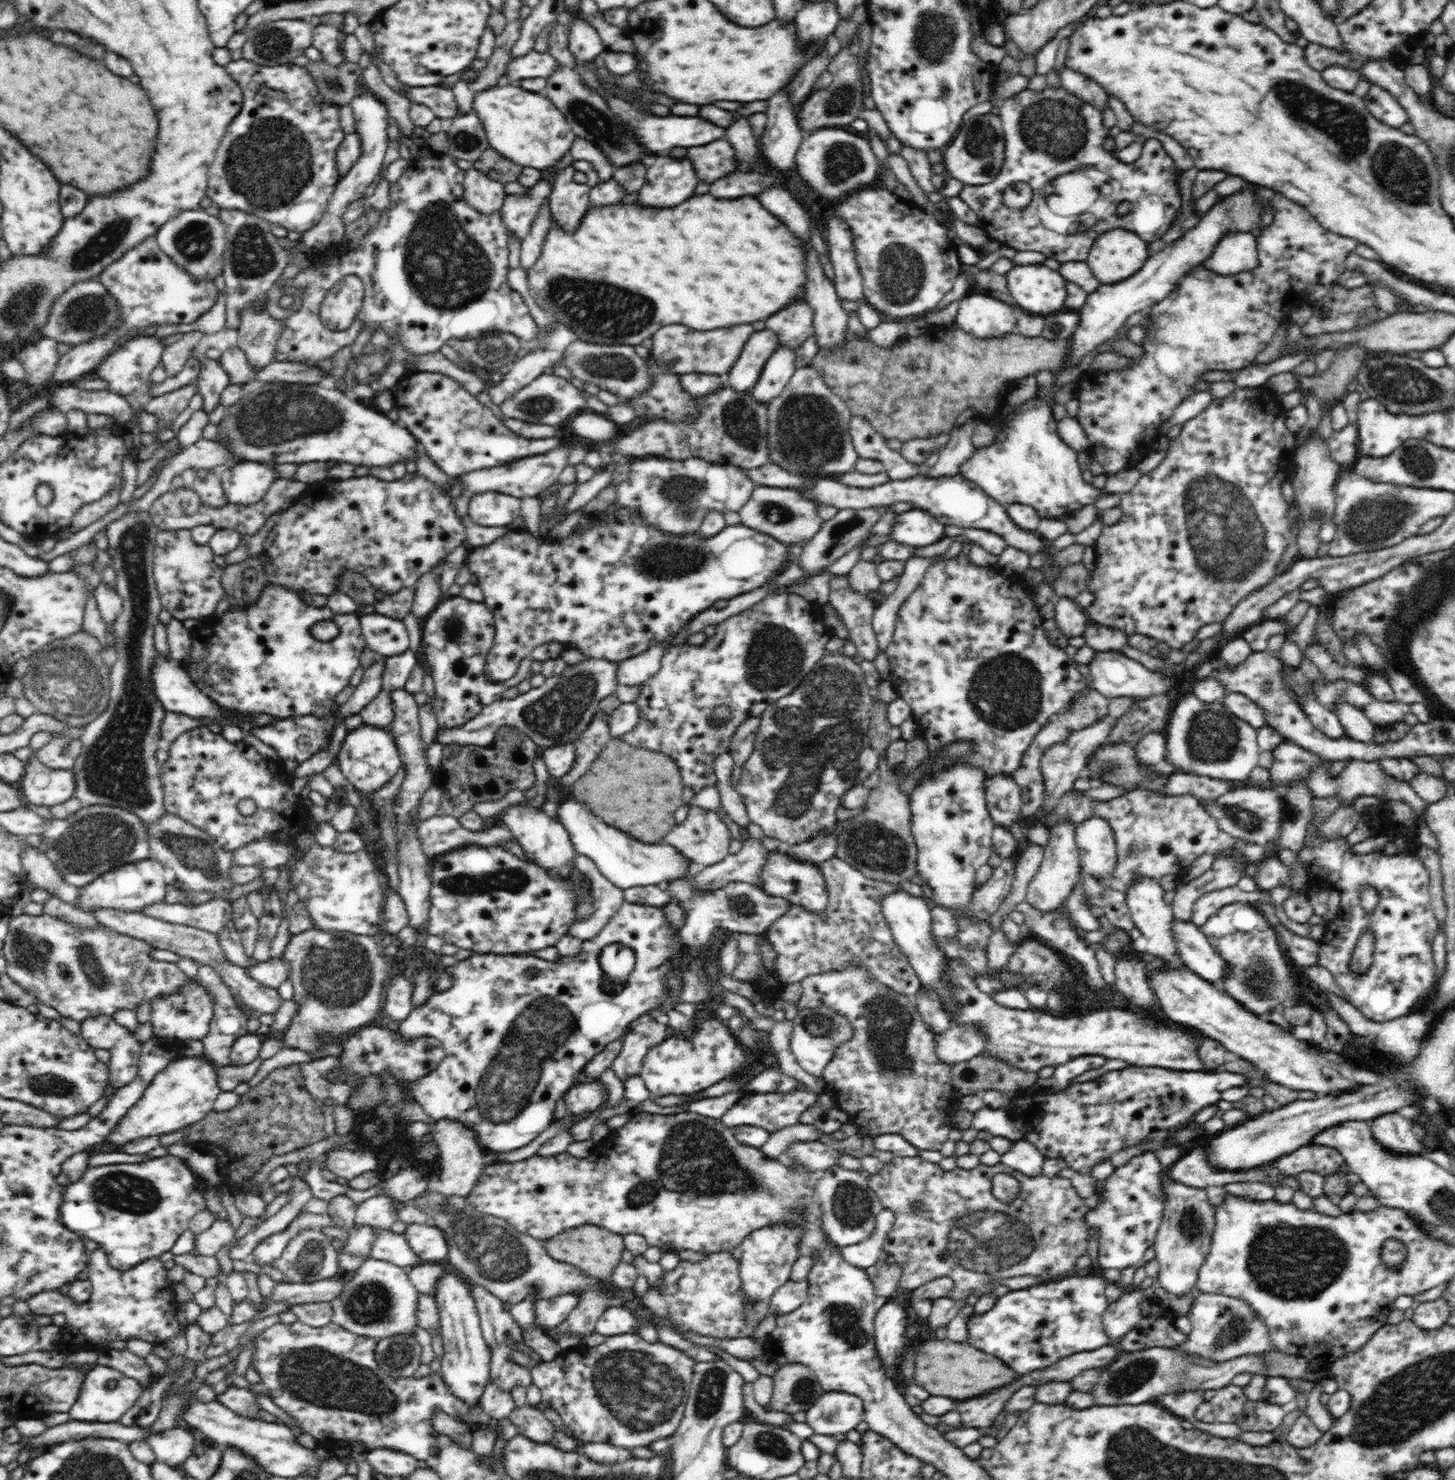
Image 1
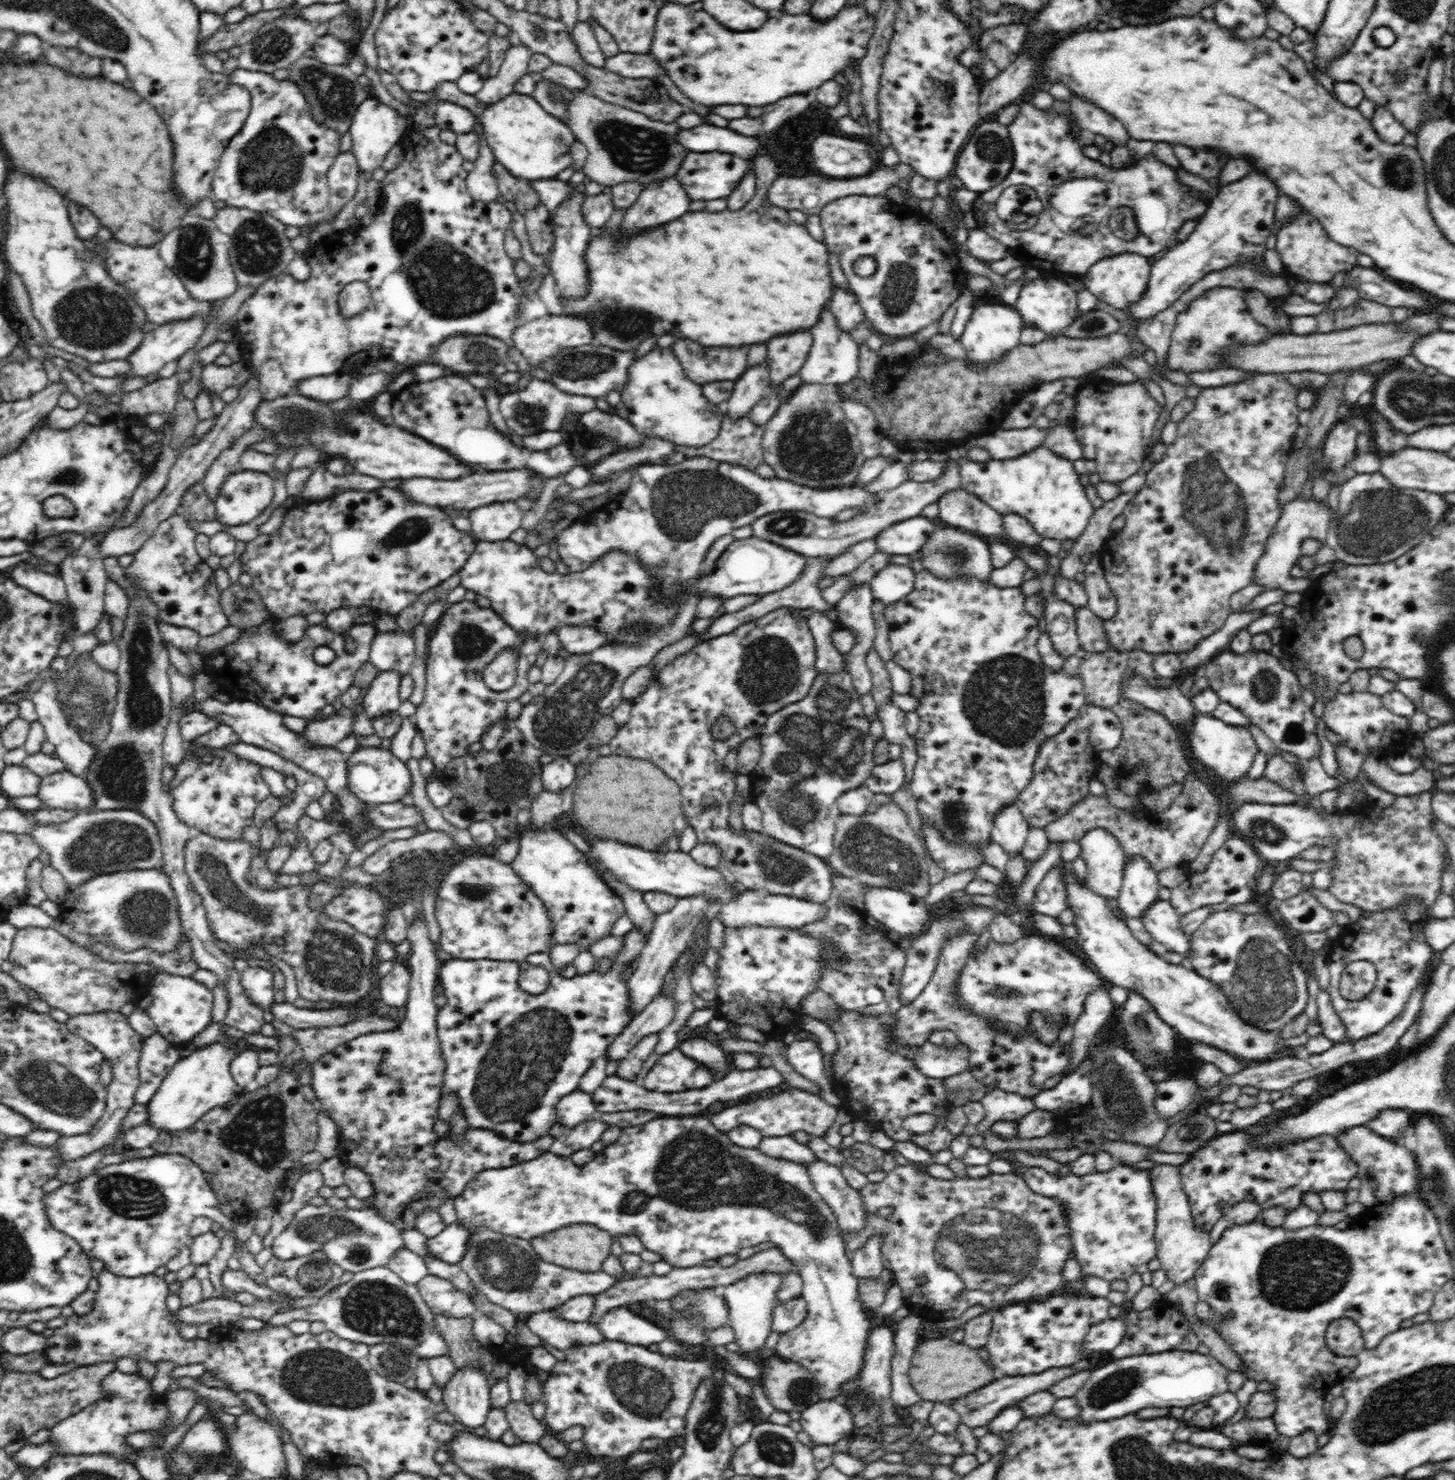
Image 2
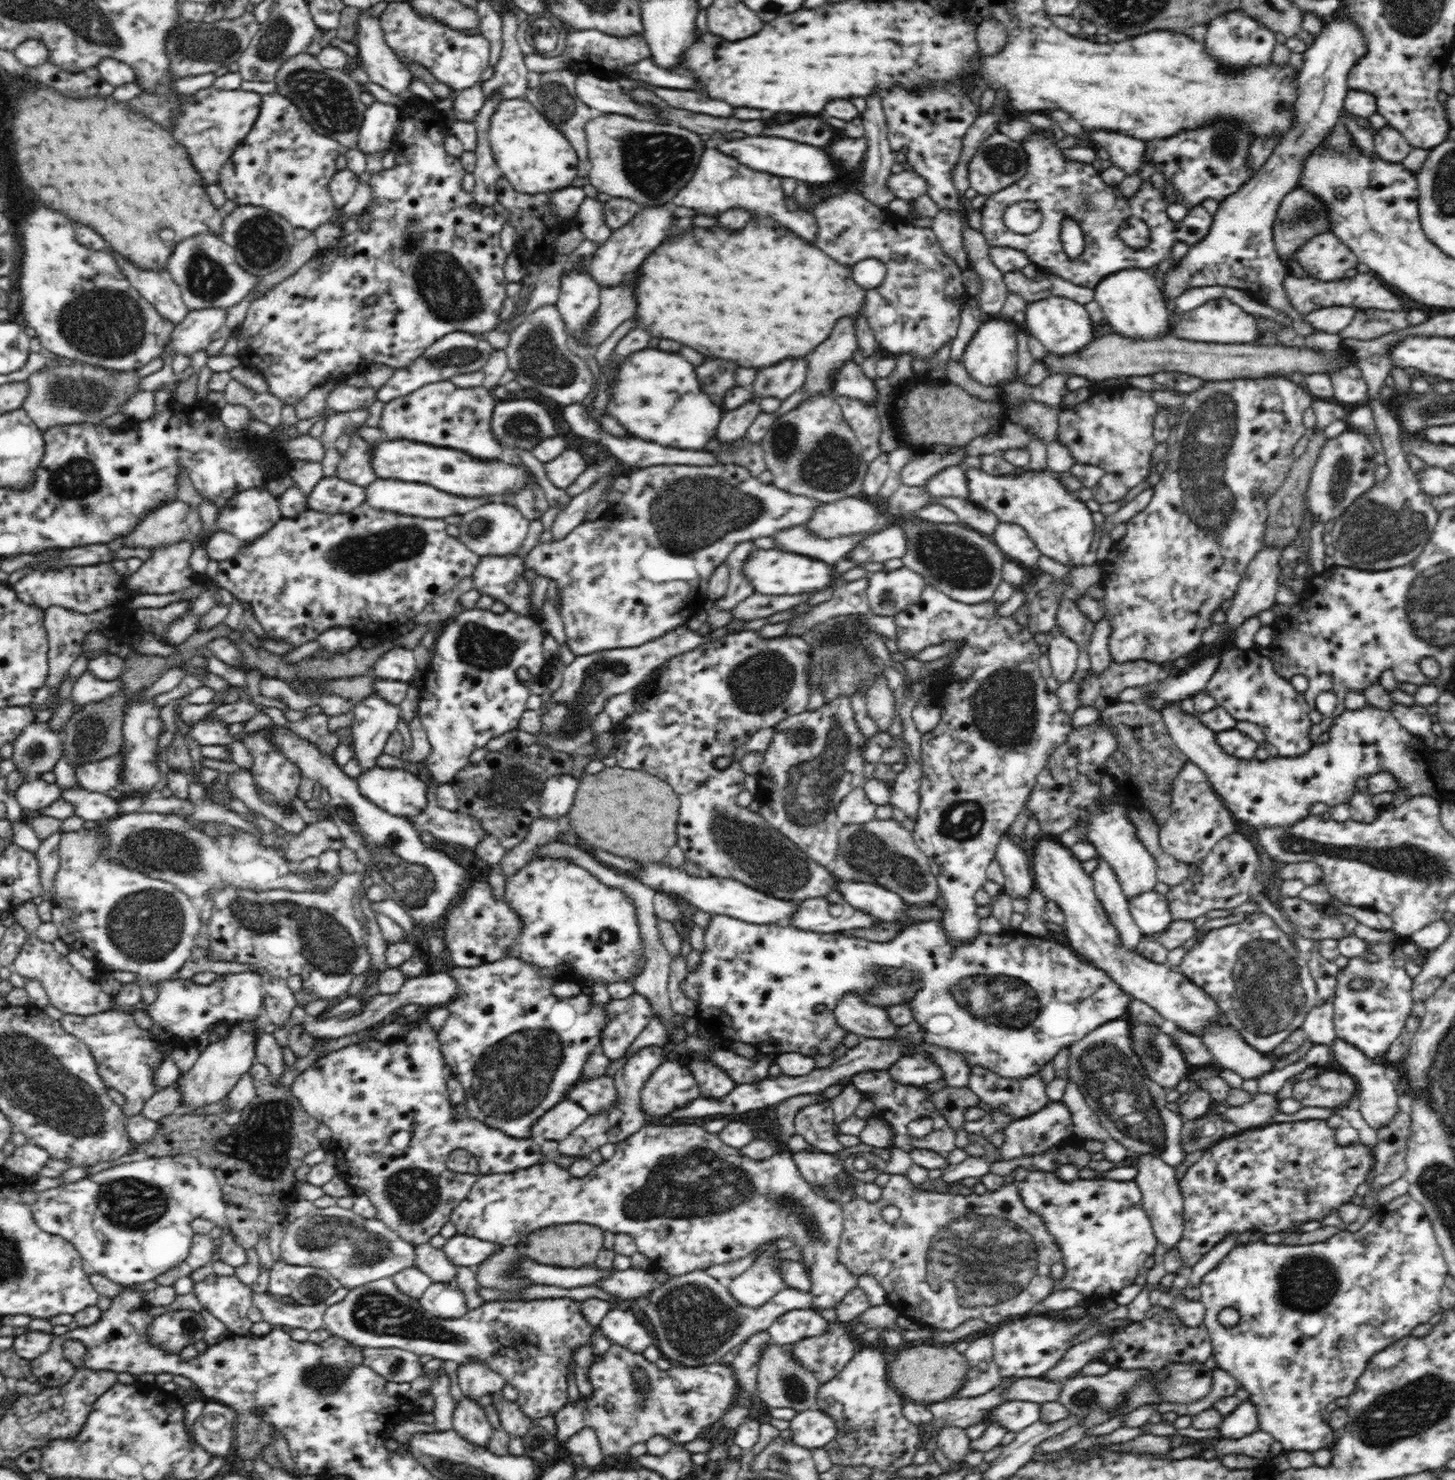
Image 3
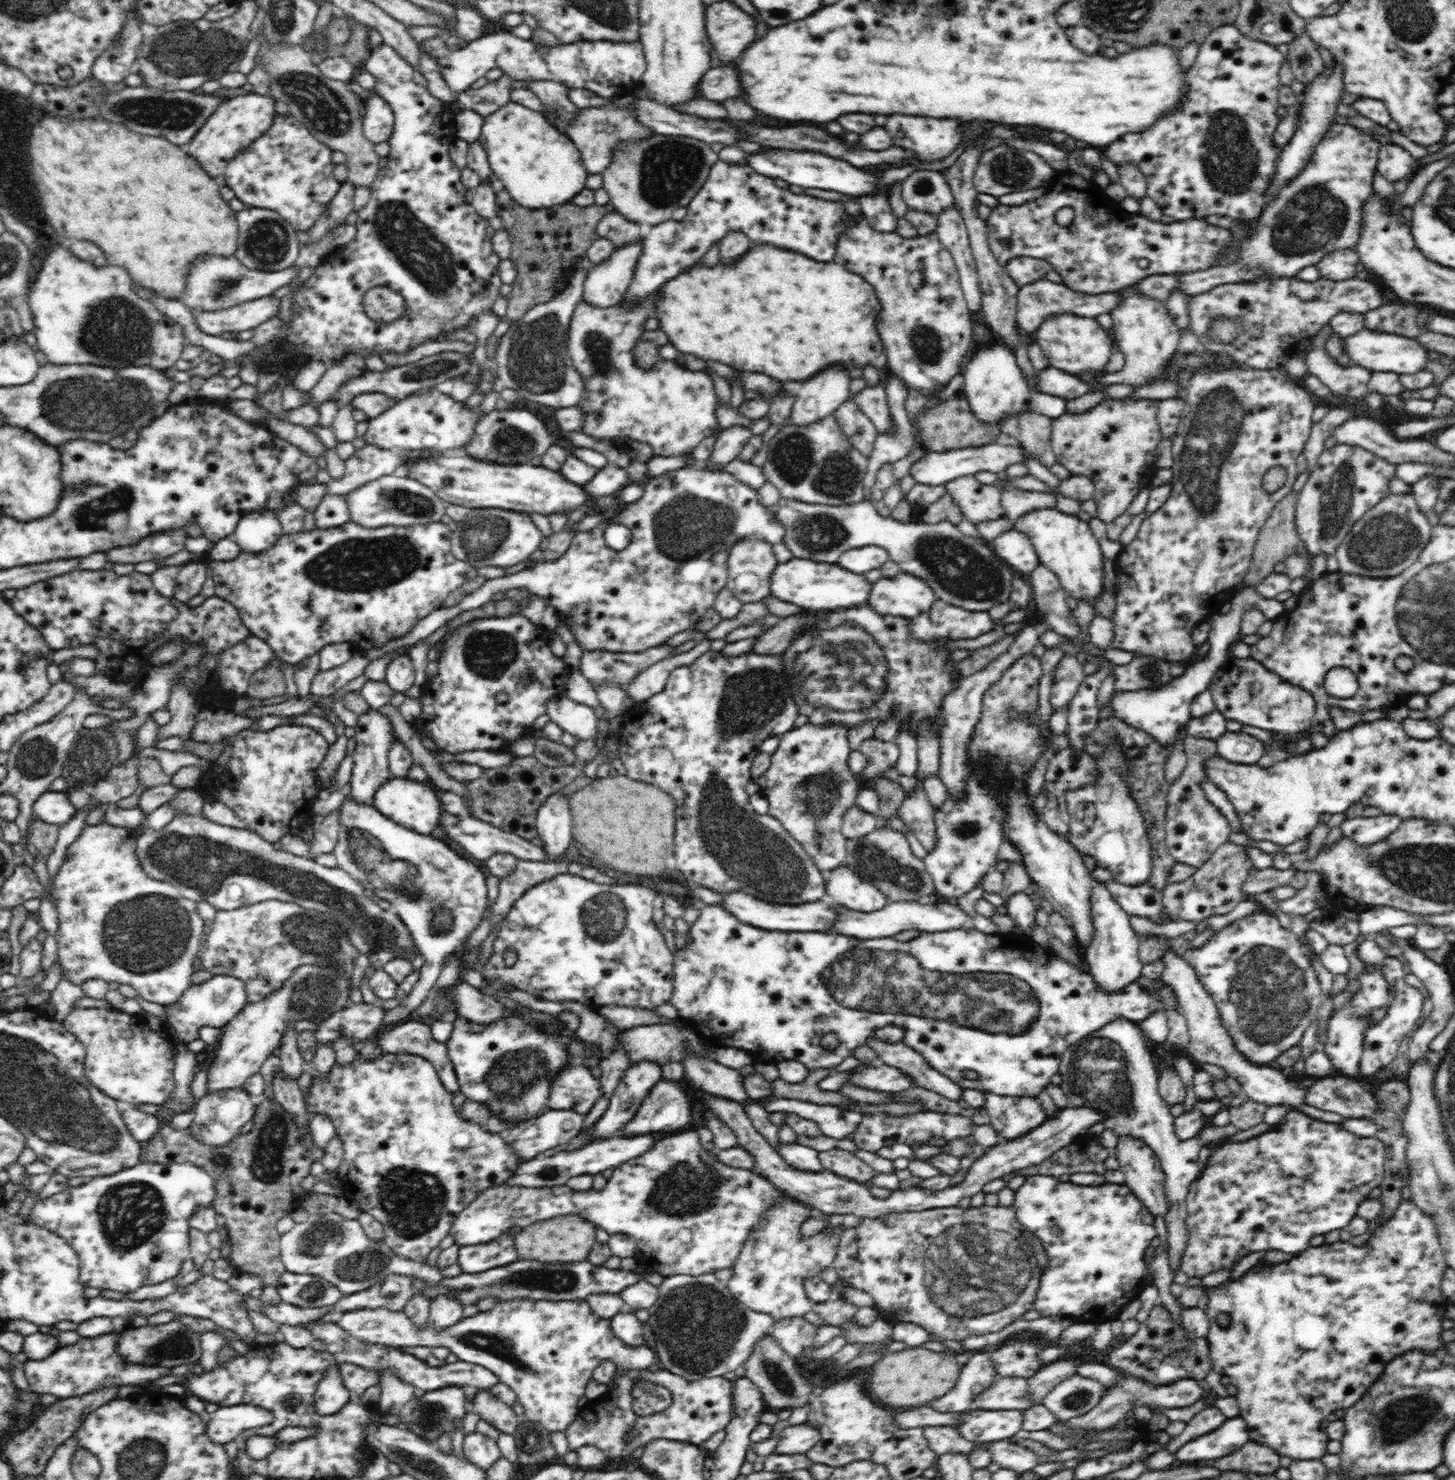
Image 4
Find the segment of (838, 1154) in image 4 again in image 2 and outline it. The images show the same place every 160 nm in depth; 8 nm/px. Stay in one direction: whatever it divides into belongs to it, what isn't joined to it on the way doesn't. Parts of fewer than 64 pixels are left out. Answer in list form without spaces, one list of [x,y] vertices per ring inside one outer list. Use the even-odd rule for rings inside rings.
[[[786,1086],[784,1090],[772,1093],[771,1097],[764,1094],[732,1108],[728,1107],[720,1114],[711,1115],[712,1120],[710,1122],[722,1132],[732,1130],[740,1125],[748,1125],[757,1128],[764,1137],[788,1136],[798,1132],[798,1130],[804,1130],[812,1137],[823,1138],[830,1132],[839,1109],[840,1107],[827,1104],[823,1098],[820,1098],[820,1095],[810,1094],[805,1090]]]

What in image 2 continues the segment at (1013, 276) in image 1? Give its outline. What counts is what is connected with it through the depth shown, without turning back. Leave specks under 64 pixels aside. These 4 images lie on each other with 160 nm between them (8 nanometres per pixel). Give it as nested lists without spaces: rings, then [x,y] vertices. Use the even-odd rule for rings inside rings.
[[[1043,276],[1021,286],[1015,309],[1022,316],[1026,326],[1037,328],[1052,339],[1065,336],[1064,328],[1068,328],[1080,314],[1076,291],[1060,276]]]

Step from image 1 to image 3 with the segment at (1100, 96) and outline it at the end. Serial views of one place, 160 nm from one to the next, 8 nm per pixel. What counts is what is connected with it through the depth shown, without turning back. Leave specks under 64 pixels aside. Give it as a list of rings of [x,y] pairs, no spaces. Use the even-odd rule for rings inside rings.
[[[1094,132],[1090,138],[1109,152],[1113,166],[1121,168],[1125,176],[1142,170],[1146,162],[1144,152],[1147,146],[1144,141],[1116,132]]]

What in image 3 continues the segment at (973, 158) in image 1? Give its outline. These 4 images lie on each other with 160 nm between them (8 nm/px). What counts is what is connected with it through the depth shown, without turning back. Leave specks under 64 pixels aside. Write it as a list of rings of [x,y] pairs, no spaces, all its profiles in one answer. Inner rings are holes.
[[[997,130],[972,156],[968,164],[968,181],[970,181],[970,187],[978,194],[990,195],[1008,188],[1010,184],[1016,184],[1026,176],[1026,172],[1028,172],[1028,155],[1024,148],[1020,143],[1008,139],[1005,134]]]

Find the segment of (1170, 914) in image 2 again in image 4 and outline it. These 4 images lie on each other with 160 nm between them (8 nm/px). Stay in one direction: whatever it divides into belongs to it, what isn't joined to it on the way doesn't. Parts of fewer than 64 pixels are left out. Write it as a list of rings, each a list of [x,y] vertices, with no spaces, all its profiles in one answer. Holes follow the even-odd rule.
[[[1114,880],[1107,881],[1105,884],[1108,891],[1112,893],[1112,899],[1129,915],[1143,916],[1158,924],[1168,919],[1164,912],[1163,892],[1147,884],[1126,886]]]

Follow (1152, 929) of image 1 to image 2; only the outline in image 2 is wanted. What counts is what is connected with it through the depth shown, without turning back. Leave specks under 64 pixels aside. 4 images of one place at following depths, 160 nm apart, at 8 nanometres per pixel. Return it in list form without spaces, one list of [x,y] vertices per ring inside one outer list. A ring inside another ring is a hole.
[[[1132,858],[1124,866],[1123,884],[1119,895],[1119,909],[1132,918],[1141,914],[1159,899],[1161,886],[1157,873],[1144,859]]]

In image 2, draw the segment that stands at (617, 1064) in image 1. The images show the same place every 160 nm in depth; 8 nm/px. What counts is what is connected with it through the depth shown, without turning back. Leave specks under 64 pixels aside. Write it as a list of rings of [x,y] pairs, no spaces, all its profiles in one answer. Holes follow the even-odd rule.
[[[658,1033],[646,1034],[624,1058],[620,1059],[616,1074],[624,1080],[636,1082],[640,1070],[654,1059],[654,1049],[658,1041]]]

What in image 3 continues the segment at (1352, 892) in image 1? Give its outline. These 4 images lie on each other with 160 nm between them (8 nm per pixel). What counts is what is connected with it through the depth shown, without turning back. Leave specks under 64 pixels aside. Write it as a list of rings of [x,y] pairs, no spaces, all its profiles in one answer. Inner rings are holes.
[[[1403,939],[1391,943],[1366,944],[1366,949],[1376,956],[1374,963],[1366,961],[1366,957],[1350,959],[1348,966],[1338,969],[1336,976],[1334,1005],[1334,1026],[1336,1036],[1356,1048],[1359,1048],[1368,1058],[1385,1056],[1390,1044],[1400,1036],[1406,1020],[1412,1014],[1412,986],[1406,971],[1408,951],[1420,952]],[[1354,978],[1367,980],[1369,985],[1363,989],[1350,989],[1348,984]]]

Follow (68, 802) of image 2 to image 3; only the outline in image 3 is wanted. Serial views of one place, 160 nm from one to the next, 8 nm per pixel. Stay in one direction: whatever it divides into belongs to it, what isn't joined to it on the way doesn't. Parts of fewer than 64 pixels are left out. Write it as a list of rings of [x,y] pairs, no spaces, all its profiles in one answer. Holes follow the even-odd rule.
[[[81,785],[77,789],[62,791],[62,798],[75,806],[75,815],[85,821],[108,821],[123,814],[118,801],[108,798],[102,792],[88,792]]]

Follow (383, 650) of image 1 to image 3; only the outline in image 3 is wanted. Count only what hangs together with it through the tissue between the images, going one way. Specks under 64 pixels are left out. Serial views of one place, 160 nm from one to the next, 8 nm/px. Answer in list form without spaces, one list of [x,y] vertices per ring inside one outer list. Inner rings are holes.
[[[395,647],[384,652],[374,665],[377,677],[392,681],[412,682],[416,672],[414,653],[406,647]]]

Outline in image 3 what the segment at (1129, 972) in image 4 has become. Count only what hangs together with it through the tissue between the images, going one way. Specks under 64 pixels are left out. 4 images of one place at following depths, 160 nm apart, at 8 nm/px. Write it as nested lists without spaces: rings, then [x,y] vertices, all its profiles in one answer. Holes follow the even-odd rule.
[[[1100,855],[1096,860],[1098,866],[1091,875],[1096,897],[1104,906],[1112,926],[1118,931],[1122,946],[1126,950],[1135,950],[1144,934],[1131,915],[1128,899],[1120,887],[1116,873]]]

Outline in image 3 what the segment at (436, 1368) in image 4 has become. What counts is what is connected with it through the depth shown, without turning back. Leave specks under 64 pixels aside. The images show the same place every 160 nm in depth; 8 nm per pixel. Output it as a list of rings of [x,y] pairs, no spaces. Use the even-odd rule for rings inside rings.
[[[252,1292],[253,1305],[261,1312],[263,1320],[274,1328],[283,1326],[302,1328],[308,1333],[325,1329],[324,1316],[327,1310],[325,1303],[316,1306],[302,1304],[290,1305],[281,1297],[266,1293]],[[362,1347],[364,1365],[374,1370],[387,1382],[412,1383],[417,1378],[428,1376],[427,1370],[419,1362],[419,1357],[400,1348]]]

